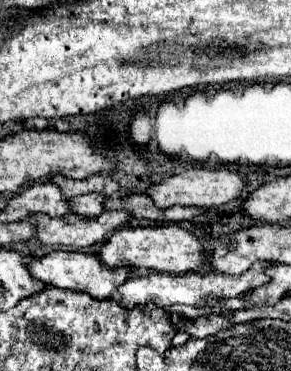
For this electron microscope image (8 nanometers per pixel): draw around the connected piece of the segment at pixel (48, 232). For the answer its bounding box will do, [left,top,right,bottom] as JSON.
[34,210,130,248]

